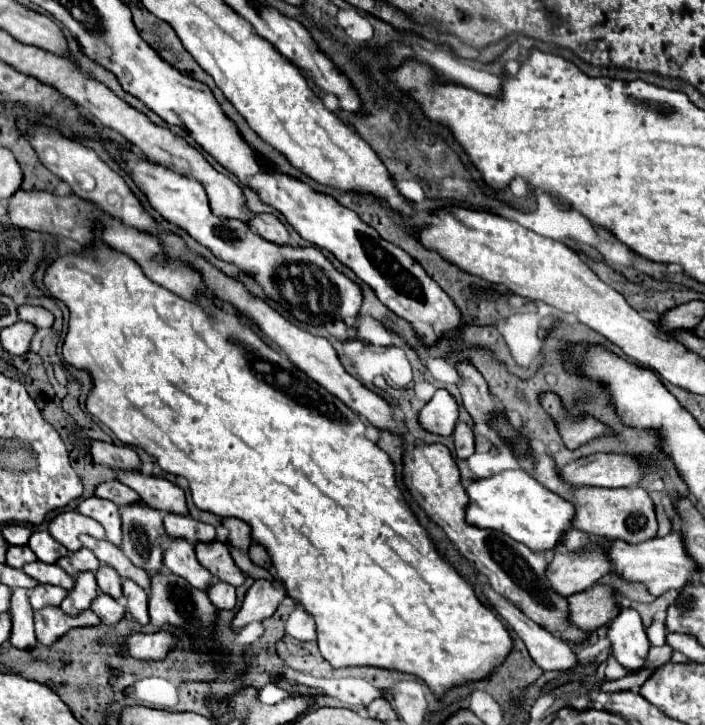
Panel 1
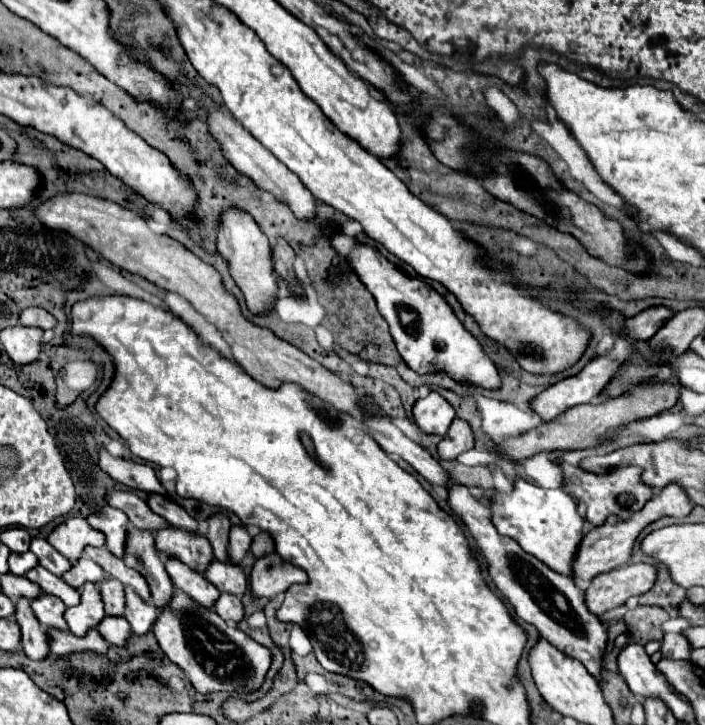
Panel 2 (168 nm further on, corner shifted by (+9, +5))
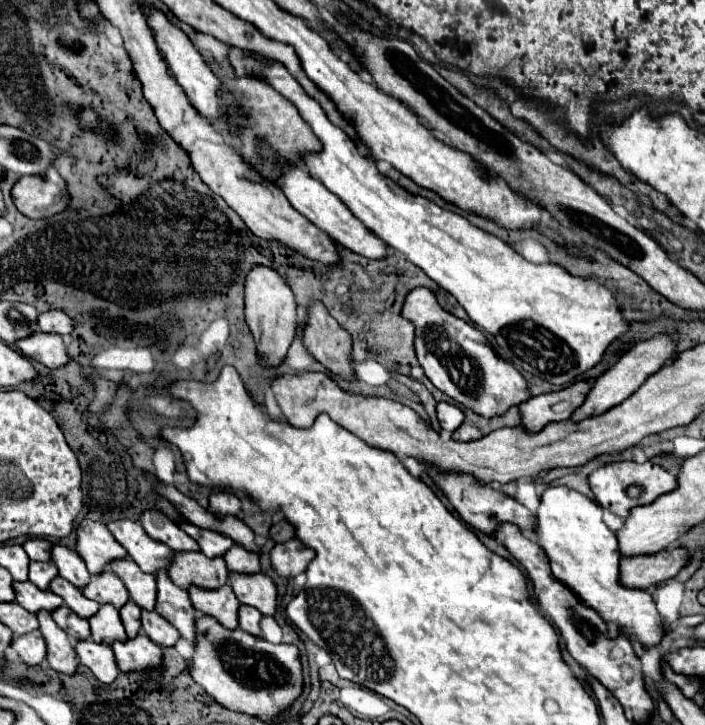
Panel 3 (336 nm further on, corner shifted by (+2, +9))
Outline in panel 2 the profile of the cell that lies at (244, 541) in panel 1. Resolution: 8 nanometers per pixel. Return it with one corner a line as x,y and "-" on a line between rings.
232,527
230,529
230,539
228,539
228,561
234,565
240,565
250,549
252,537
248,535
246,527

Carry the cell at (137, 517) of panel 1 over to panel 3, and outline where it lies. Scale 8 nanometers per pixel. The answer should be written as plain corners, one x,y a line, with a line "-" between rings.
157,571
157,605
155,611
169,619
169,623
189,641
195,639
195,607
189,601
189,595
183,587
177,587
167,571

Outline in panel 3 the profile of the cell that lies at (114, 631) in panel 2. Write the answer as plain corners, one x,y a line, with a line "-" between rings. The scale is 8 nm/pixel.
145,633
137,635
137,639
125,639
125,643
117,641
111,647
119,671
141,671
161,665
161,647
157,647

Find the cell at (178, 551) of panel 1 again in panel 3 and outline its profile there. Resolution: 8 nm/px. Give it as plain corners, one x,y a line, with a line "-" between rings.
223,585
217,591
203,591
203,587
189,587
189,597
197,611
217,617
223,627
229,629
237,627
239,601
229,585

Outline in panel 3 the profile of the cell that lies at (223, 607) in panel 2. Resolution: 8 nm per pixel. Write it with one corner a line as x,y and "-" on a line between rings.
241,605
239,607
239,627
251,635
261,635
259,629
259,621
261,621
261,613
249,605

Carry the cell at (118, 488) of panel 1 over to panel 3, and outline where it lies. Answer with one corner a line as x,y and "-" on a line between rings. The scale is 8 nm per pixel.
155,509
143,511
139,515
139,523
143,525
149,537
169,545
175,551
197,551
199,549
199,545
161,511
155,511

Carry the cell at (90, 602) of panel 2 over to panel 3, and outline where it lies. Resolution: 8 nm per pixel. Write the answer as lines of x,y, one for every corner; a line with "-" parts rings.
103,603
97,615
93,615
93,619
87,619
87,621
91,627
91,639
97,643
111,645
117,639
123,641
127,637
123,623
119,619
119,611
115,607
109,607
109,603

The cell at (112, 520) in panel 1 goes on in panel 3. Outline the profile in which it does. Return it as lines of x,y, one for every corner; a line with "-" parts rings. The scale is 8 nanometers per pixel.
117,519
111,521
109,531
113,537
129,551
129,557
145,571
155,573
157,569
167,569
171,559
171,549
165,543
157,543
149,535
145,535
143,527
131,519

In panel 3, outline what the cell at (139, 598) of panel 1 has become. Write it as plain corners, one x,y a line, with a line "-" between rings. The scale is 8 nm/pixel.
141,609
141,629
159,647
171,647
179,639
177,629
167,619
163,619
161,615
157,615
155,611

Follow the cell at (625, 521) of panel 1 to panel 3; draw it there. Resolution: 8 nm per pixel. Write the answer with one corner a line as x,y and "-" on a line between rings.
615,461
615,463
607,463
607,465
601,465
599,469
595,469
589,475
589,485
595,495
595,501
603,509
607,509
619,517
625,517
629,513
629,509
633,509
637,505
649,505
661,493
673,491
677,487
677,477
653,461
645,461
645,463

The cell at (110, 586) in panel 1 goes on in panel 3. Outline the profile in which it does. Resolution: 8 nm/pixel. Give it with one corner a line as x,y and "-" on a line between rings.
129,599
129,603
125,603
125,607
121,607
119,615
121,615
121,621
123,621
127,635
135,637
141,629
141,609

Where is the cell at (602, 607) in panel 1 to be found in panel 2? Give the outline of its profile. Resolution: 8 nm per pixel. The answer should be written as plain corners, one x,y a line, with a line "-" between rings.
638,563
600,573
592,579
586,591
586,605
594,615
624,605
628,597
646,593
656,583
656,567

